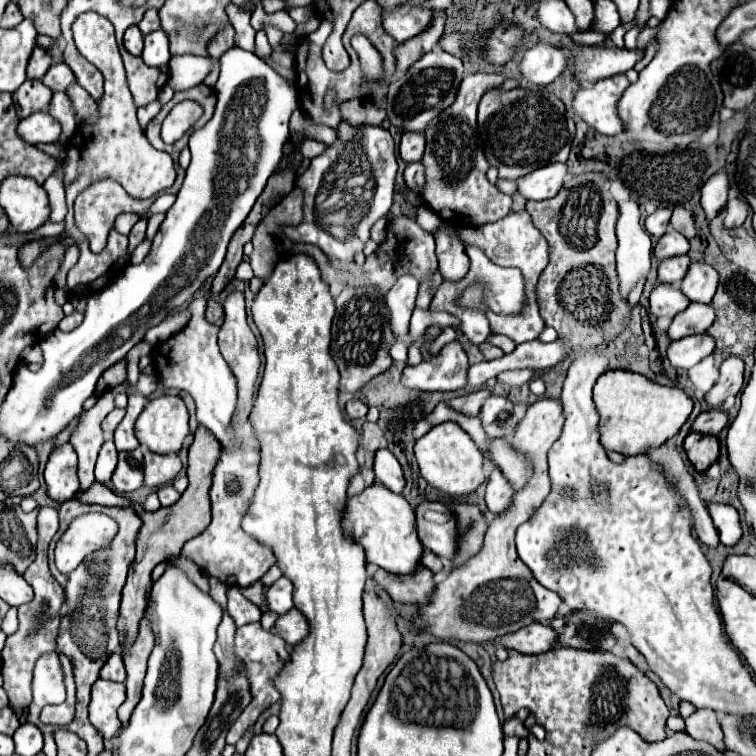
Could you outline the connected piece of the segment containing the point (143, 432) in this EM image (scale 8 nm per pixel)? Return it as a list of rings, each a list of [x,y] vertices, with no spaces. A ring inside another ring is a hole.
[[[181,397],[151,399],[135,423],[135,437],[153,453],[177,453],[189,435],[189,413]]]

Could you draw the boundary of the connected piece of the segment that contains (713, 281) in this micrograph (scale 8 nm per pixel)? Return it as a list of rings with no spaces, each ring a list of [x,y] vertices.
[[[691,263],[687,275],[683,277],[681,291],[689,301],[695,303],[711,303],[715,289],[719,283],[719,275],[711,265]]]

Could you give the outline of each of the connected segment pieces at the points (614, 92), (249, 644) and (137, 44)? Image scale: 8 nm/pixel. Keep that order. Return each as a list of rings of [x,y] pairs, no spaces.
[[[625,75],[601,79],[589,87],[581,87],[573,99],[573,111],[601,135],[617,135],[623,123],[617,115],[617,101],[629,87]]]
[[[249,623],[237,629],[235,633],[235,653],[239,655],[239,661],[243,663],[245,671],[247,671],[247,679],[249,679],[249,687],[251,687],[251,703],[245,707],[245,711],[239,715],[239,719],[233,723],[233,727],[227,733],[227,743],[235,745],[243,733],[257,721],[257,717],[271,707],[273,703],[279,701],[279,693],[277,689],[271,685],[273,677],[279,673],[279,669],[285,663],[285,657],[279,651],[287,651],[285,649],[285,641],[273,633],[267,633],[261,629],[261,623]]]
[[[133,25],[133,27],[129,27],[129,29],[125,31],[123,45],[125,45],[125,49],[127,49],[131,55],[141,55],[141,51],[143,51],[143,35],[141,35],[139,27]]]

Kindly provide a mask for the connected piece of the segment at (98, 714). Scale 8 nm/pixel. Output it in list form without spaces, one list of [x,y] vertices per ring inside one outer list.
[[[97,679],[93,683],[91,703],[89,703],[89,721],[105,739],[115,737],[121,729],[117,709],[123,701],[125,701],[125,683],[103,681],[103,679]]]

